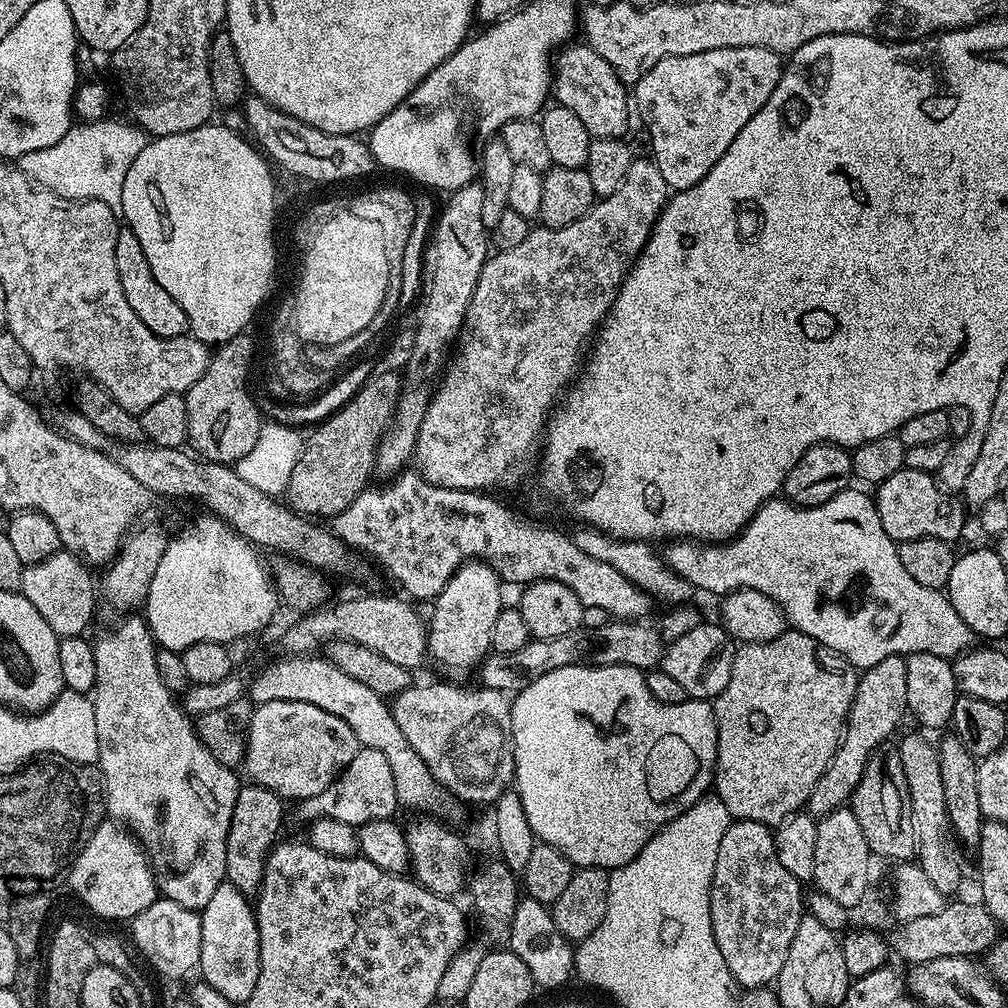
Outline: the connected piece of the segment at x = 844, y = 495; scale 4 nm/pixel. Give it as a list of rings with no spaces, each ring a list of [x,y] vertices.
[[[849,486],[843,492],[839,492],[834,498],[830,498],[830,502],[822,502],[813,508],[797,508],[796,505],[789,504],[783,498],[773,498],[761,504],[758,511],[754,514],[754,518],[740,531],[739,536],[734,536],[730,540],[704,543],[691,540],[677,540],[669,543],[667,545],[668,556],[666,555],[666,563],[681,578],[692,584],[696,590],[713,592],[716,598],[723,598],[729,592],[739,588],[753,588],[762,594],[766,594],[783,610],[785,621],[795,631],[805,632],[807,636],[814,638],[822,646],[830,649],[831,652],[837,652],[841,658],[849,660],[853,668],[857,670],[878,666],[878,662],[882,662],[891,656],[907,658],[910,654],[938,654],[939,656],[955,658],[961,652],[967,652],[974,644],[970,626],[966,626],[966,622],[962,622],[962,618],[958,618],[958,610],[954,610],[954,606],[941,589],[921,586],[919,582],[914,582],[914,578],[910,578],[910,573],[902,566],[902,558],[898,558],[897,547],[897,541],[892,540],[886,534],[886,530],[882,530],[882,518],[878,518],[875,499],[869,493],[867,496],[866,493],[859,492],[856,486]]]

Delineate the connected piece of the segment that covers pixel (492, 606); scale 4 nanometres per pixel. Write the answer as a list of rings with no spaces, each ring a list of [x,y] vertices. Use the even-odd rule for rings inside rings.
[[[469,562],[455,572],[446,582],[446,586],[441,590],[440,595],[436,597],[432,608],[432,620],[427,621],[428,625],[428,655],[445,672],[447,679],[452,682],[464,682],[468,675],[475,673],[485,656],[492,651],[490,634],[494,630],[494,621],[498,619],[500,609],[505,607],[506,600],[500,593],[502,581],[497,576],[496,571],[483,562]]]

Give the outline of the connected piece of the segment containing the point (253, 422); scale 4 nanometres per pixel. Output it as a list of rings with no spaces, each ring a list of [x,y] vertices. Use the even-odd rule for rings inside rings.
[[[248,334],[230,338],[211,353],[202,378],[198,378],[198,382],[194,382],[194,386],[190,386],[186,393],[192,406],[216,406],[214,414],[220,416],[220,426],[226,428],[226,436],[230,440],[230,444],[226,442],[226,450],[230,450],[226,452],[226,464],[229,466],[246,458],[246,454],[254,450],[254,442],[258,442],[262,417],[248,389],[248,371],[252,368],[252,355],[255,352],[256,348]]]

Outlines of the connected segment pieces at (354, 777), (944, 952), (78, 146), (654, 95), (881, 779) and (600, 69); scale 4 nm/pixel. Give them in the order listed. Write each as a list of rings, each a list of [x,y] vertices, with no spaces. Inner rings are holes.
[[[361,748],[354,762],[350,762],[350,766],[346,766],[342,774],[322,790],[322,794],[299,801],[295,808],[297,818],[305,822],[326,819],[359,826],[375,820],[391,820],[397,815],[398,805],[390,762],[386,762],[379,750]]]
[[[956,902],[945,903],[942,910],[938,910],[938,914],[930,914],[926,918],[914,918],[913,920],[905,920],[897,923],[896,929],[892,933],[887,933],[886,939],[888,947],[893,953],[896,952],[905,960],[905,965],[911,966],[921,964],[922,962],[930,962],[934,958],[954,958],[955,956],[971,956],[979,957],[988,951],[998,939],[998,925],[996,919],[991,916],[985,909],[983,903],[976,904],[952,904]]]
[[[105,118],[89,122],[73,123],[72,129],[54,146],[46,150],[34,150],[18,157],[22,174],[29,176],[33,184],[50,190],[67,200],[97,200],[106,202],[110,210],[122,213],[122,182],[130,170],[134,158],[148,145],[149,137],[135,123],[123,124],[120,120]]]
[[[738,46],[722,50],[702,50],[702,54],[682,54],[674,58],[662,58],[662,62],[650,66],[650,70],[646,70],[646,74],[642,74],[642,78],[634,86],[634,108],[635,111],[636,108],[640,111],[640,120],[644,123],[645,130],[648,131],[649,142],[652,143],[651,159],[656,161],[658,170],[662,170],[662,178],[666,178],[669,189],[681,192],[702,182],[702,178],[706,178],[706,174],[710,174],[714,162],[718,162],[718,158],[722,158],[722,154],[726,154],[726,150],[730,150],[730,142],[734,142],[734,138],[738,138],[738,130],[742,130],[742,126],[746,126],[746,122],[750,122],[750,118],[754,114],[758,114],[758,110],[762,110],[766,98],[770,98],[770,94],[774,94],[774,86],[778,86],[781,71],[782,58],[777,52],[762,50],[758,46]]]
[[[883,751],[873,752],[864,768],[862,782],[854,790],[850,807],[862,834],[866,834],[868,849],[877,857],[885,856],[891,862],[908,862],[915,857],[914,822],[908,801],[908,787],[902,778],[888,780],[888,764],[884,761]]]
[[[572,42],[559,53],[554,64],[551,91],[555,103],[566,110],[574,110],[582,126],[595,139],[618,140],[628,128],[630,92],[618,78],[618,74],[602,54],[598,54],[587,43]],[[564,52],[564,53],[563,53]],[[561,55],[561,56],[560,56]]]

